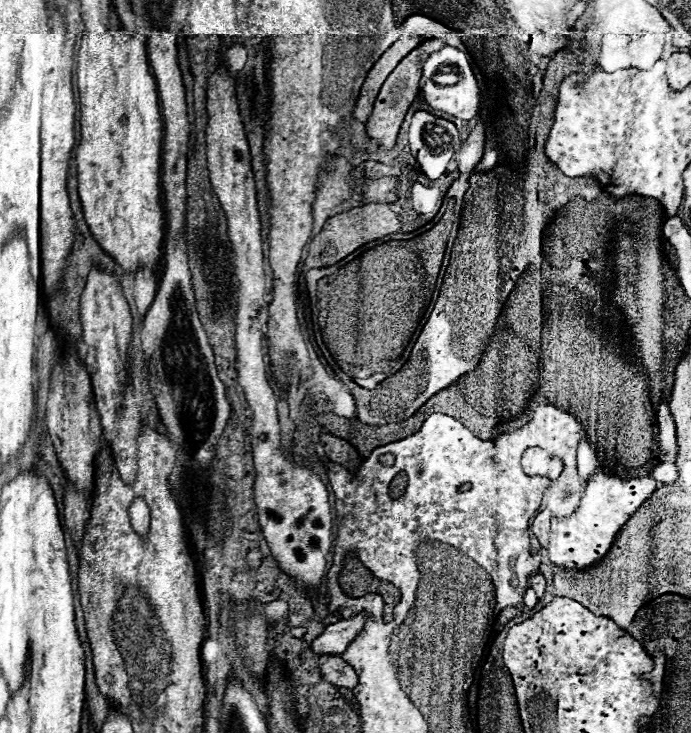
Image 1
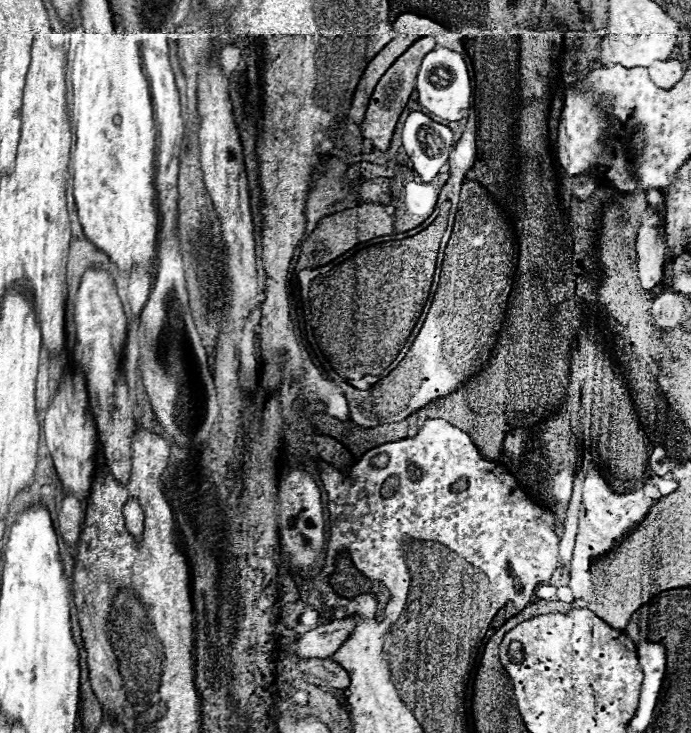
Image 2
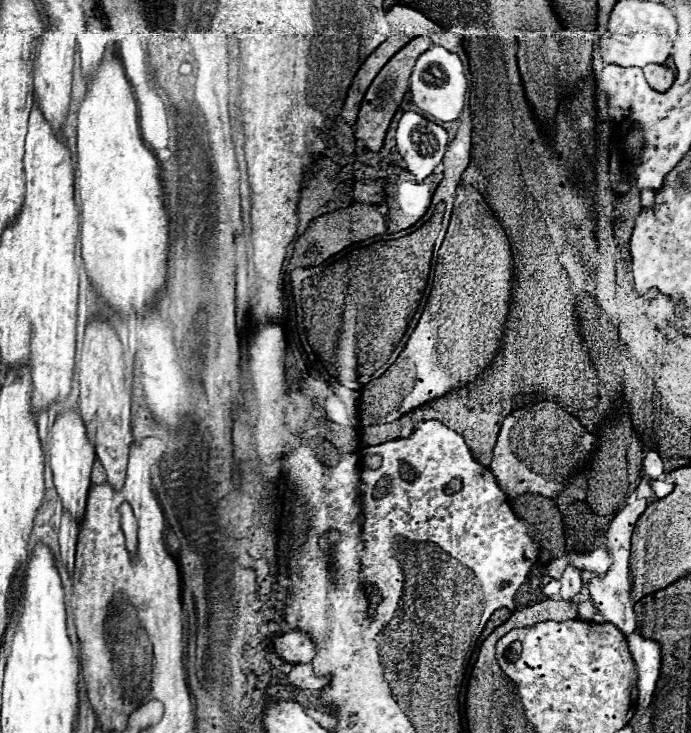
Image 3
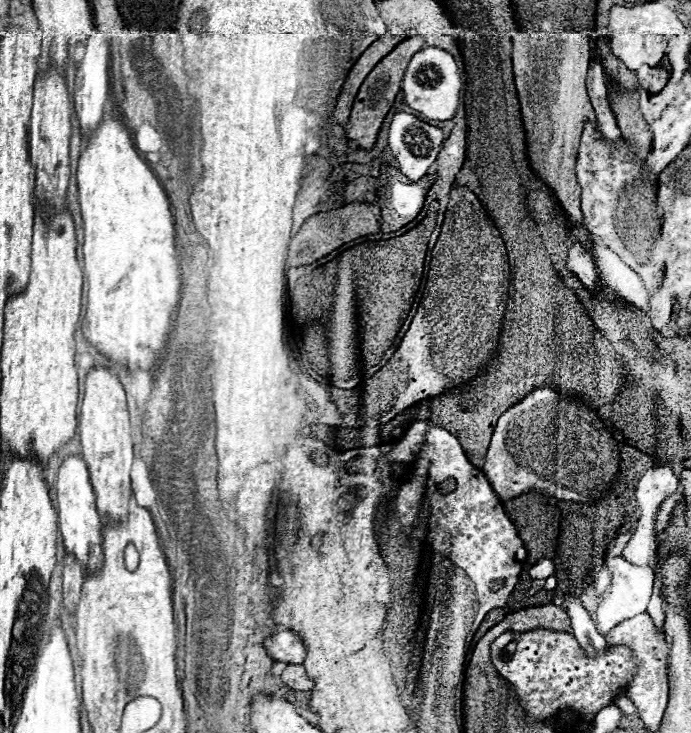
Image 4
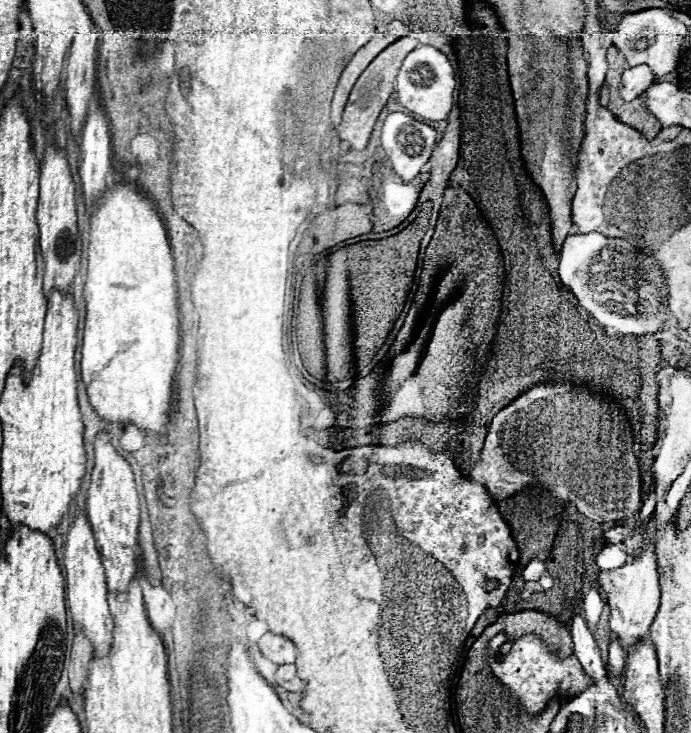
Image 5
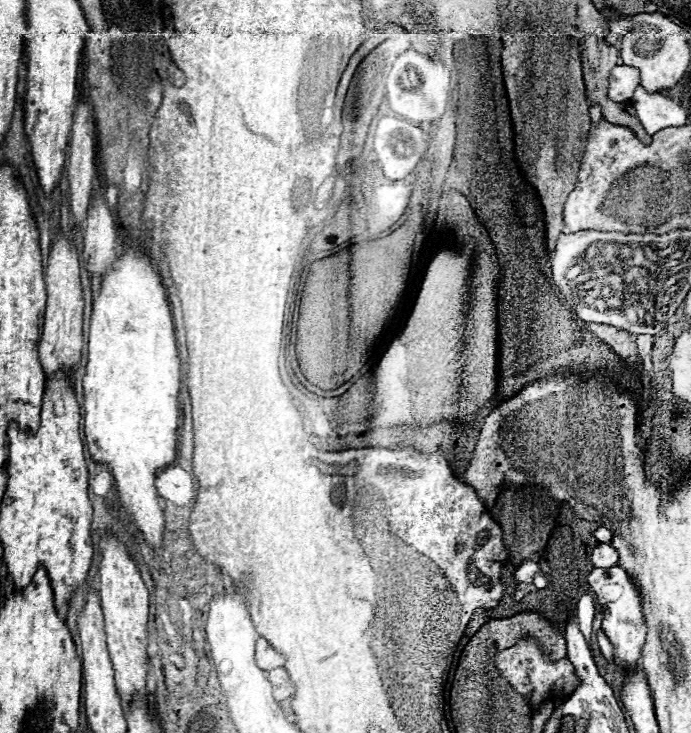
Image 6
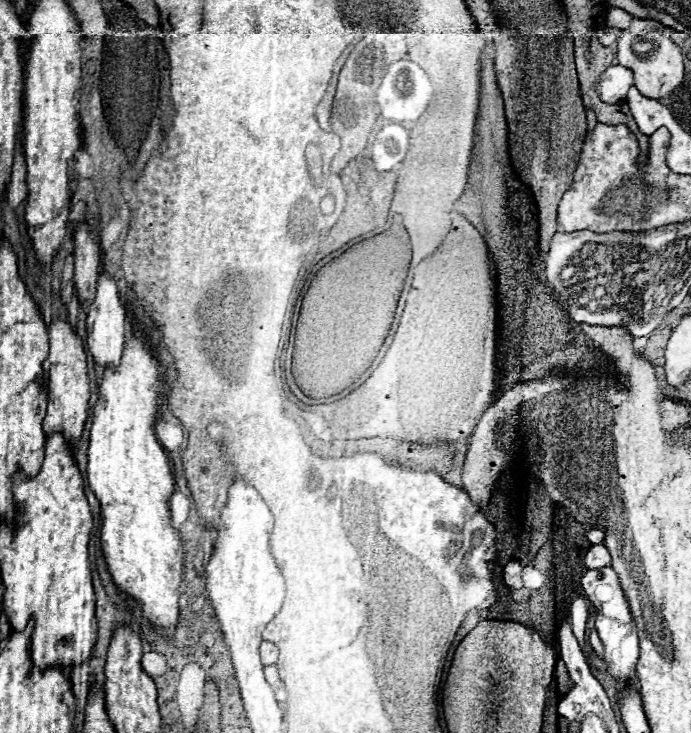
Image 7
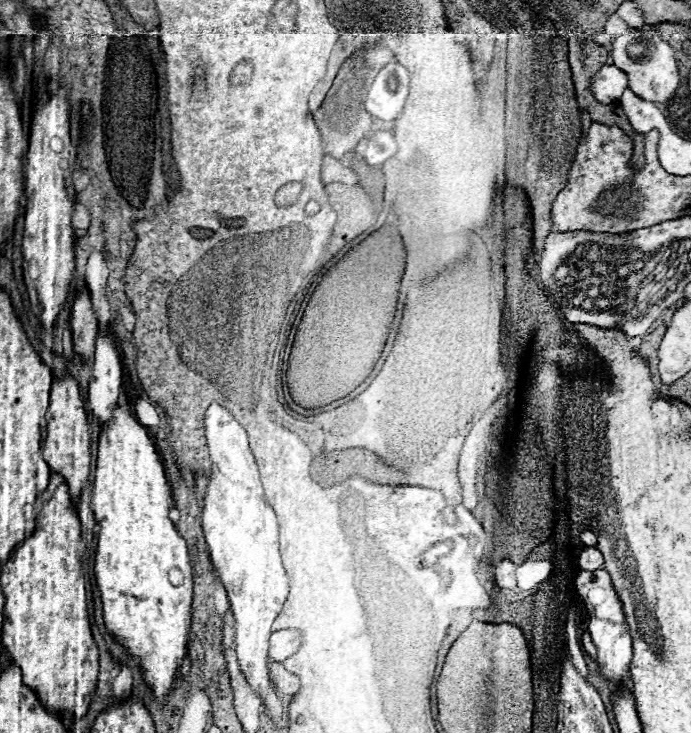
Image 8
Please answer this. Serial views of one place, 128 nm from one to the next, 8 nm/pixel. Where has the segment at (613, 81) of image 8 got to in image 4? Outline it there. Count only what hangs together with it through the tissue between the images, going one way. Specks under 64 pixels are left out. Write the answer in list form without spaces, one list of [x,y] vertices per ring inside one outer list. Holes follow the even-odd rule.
[[[644,64],[636,70],[636,86],[648,94],[662,90],[666,86],[668,78],[670,78],[670,74],[666,68],[652,68],[652,66]]]

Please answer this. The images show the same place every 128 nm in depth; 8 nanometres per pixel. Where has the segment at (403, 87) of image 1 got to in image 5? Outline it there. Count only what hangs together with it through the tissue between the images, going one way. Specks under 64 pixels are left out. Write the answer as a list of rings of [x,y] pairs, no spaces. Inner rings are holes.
[[[383,29],[380,30],[380,48],[382,54],[378,54],[378,58],[374,58],[374,62],[360,74],[360,78],[356,80],[348,104],[344,108],[344,116],[342,116],[342,124],[338,126],[338,136],[340,140],[348,142],[350,148],[354,150],[364,150],[372,132],[372,126],[380,114],[380,110],[384,108],[388,96],[392,94],[392,84],[394,84],[394,74],[398,72],[398,66],[402,64],[402,58],[406,58],[406,54],[410,50],[414,50],[414,46],[418,46],[418,40],[414,36],[402,36],[398,40],[392,34],[385,34]],[[396,41],[396,42],[395,42]],[[394,42],[394,44],[392,44]],[[390,45],[390,46],[389,46]],[[388,46],[388,48],[386,48]],[[386,48],[386,50],[384,50]]]

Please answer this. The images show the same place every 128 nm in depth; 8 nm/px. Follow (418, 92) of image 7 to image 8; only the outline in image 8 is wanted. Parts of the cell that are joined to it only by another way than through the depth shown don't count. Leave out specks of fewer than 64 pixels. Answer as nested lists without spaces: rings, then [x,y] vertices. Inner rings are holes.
[[[400,64],[384,66],[374,78],[372,86],[368,88],[364,104],[368,114],[372,114],[374,118],[386,118],[390,114],[400,112],[408,96],[408,84],[410,76],[404,66]]]

